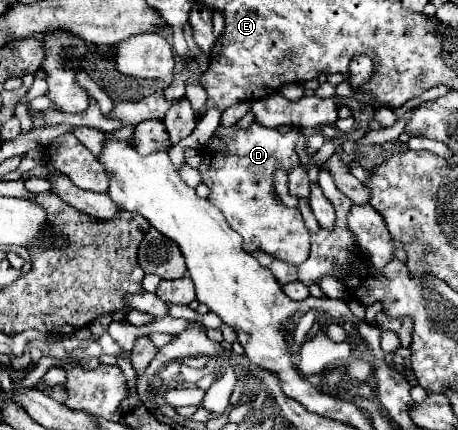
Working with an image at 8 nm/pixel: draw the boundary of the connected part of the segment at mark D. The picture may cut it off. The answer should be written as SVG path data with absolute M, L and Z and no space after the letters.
M252 122L248 128L238 128L238 124L220 124L210 144L202 148L202 166L198 170L202 182L212 188L210 202L224 214L230 228L244 238L246 252L262 250L298 266L310 254L310 232L304 226L300 210L284 206L274 190L274 172L278 168L300 166L294 142L296 128L290 126L266 128Z

